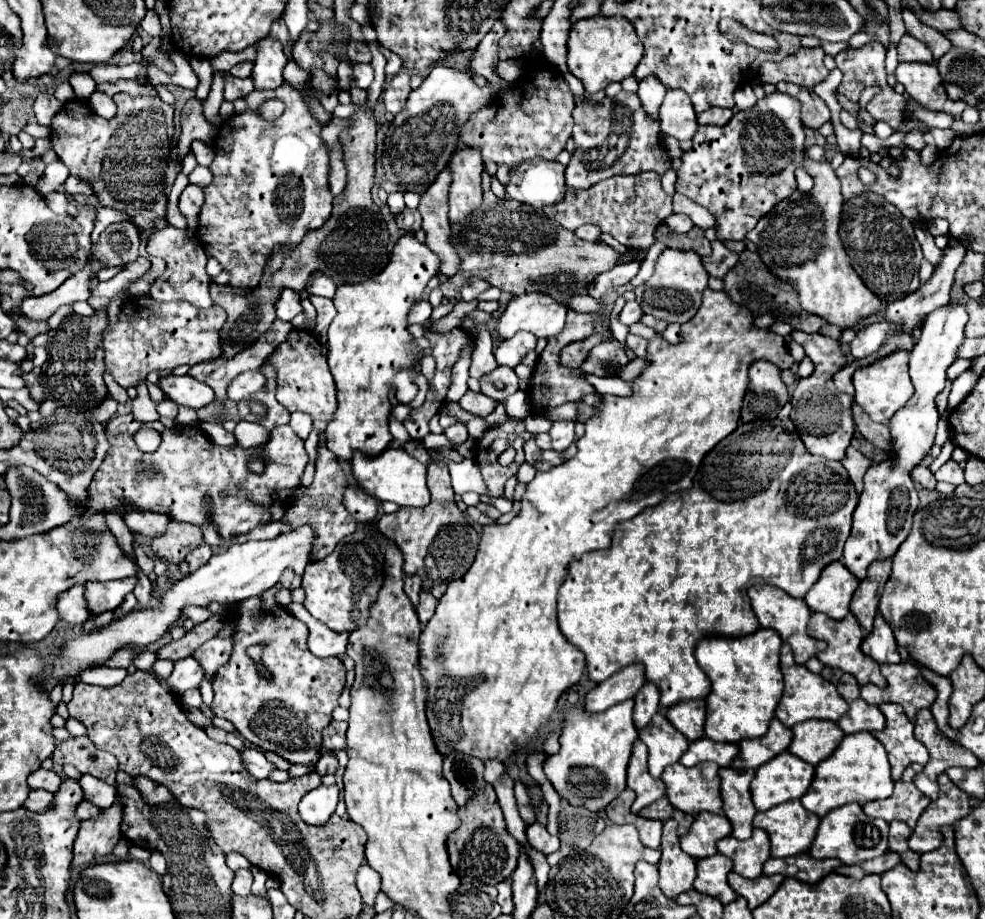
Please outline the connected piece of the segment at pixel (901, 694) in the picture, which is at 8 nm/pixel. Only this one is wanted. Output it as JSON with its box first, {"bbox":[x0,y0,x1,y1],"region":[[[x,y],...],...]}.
{"bbox":[861,661,937,723],"region":[[[901,661],[897,665],[885,663],[881,665],[881,673],[887,679],[887,689],[879,689],[871,683],[861,687],[861,697],[871,705],[899,703],[915,723],[917,711],[931,707],[937,699],[935,689],[921,677],[919,669],[911,661]]]}

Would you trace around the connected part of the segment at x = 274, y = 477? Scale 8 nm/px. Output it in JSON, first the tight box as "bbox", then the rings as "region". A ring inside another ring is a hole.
{"bbox":[81,415,309,543],"region":[[[133,415],[113,417],[105,425],[105,433],[111,447],[89,485],[89,503],[81,503],[85,511],[117,511],[121,517],[123,507],[161,511],[171,519],[197,527],[213,525],[225,543],[229,543],[233,535],[249,533],[255,527],[271,523],[269,509],[273,501],[277,501],[277,493],[299,487],[303,469],[309,463],[303,439],[297,437],[289,425],[275,427],[265,445],[251,449],[219,447],[197,427],[175,425],[169,429],[159,421],[145,425],[133,419]],[[141,427],[151,427],[161,433],[157,451],[139,451],[133,437]],[[251,457],[263,461],[263,473],[249,469]]]}

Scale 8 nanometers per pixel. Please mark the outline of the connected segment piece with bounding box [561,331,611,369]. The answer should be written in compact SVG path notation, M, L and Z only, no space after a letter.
M601 331L601 333L593 333L589 339L585 341L577 341L577 343L569 343L563 351L561 351L561 365L565 367L581 367L581 363L587 359L589 351L599 343L599 341L605 341L609 339L609 331Z

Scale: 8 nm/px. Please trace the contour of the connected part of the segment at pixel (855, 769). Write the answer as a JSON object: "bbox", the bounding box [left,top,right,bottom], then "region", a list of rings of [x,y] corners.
{"bbox":[801,733,893,817],"region":[[[853,733],[845,735],[839,747],[815,767],[815,777],[809,791],[801,797],[801,805],[815,813],[817,817],[827,815],[831,809],[841,807],[845,803],[867,803],[885,799],[893,793],[893,779],[889,771],[889,761],[885,755],[885,747],[871,733]]]}

